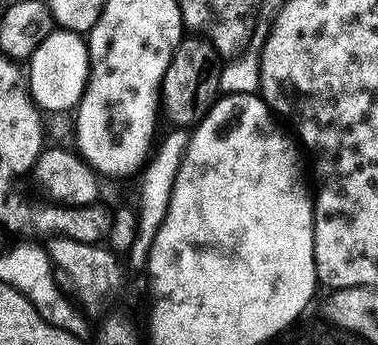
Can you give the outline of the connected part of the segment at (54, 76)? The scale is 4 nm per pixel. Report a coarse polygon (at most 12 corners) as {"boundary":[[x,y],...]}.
{"boundary":[[55,30],[28,61],[43,113],[77,109],[90,79],[88,44]]}

